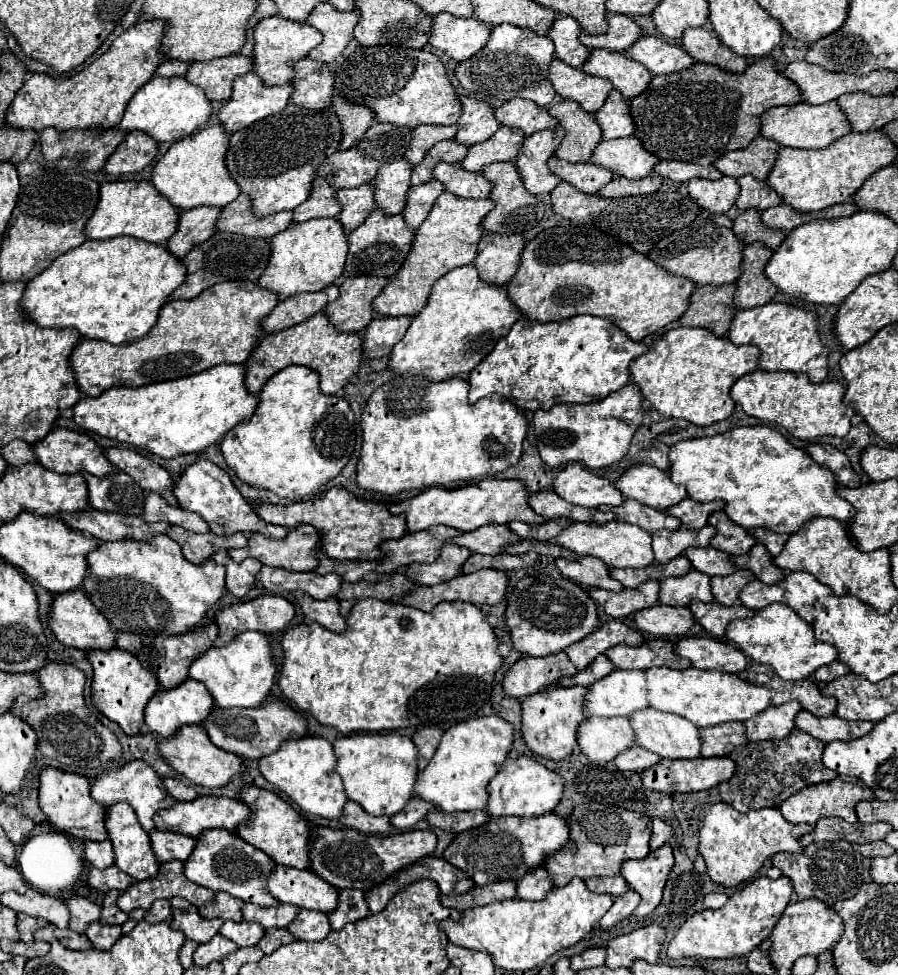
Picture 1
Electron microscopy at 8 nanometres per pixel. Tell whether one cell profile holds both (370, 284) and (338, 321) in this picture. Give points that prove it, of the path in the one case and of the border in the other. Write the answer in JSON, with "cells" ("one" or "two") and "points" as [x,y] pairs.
{"cells":"one","points":[[360,302]]}

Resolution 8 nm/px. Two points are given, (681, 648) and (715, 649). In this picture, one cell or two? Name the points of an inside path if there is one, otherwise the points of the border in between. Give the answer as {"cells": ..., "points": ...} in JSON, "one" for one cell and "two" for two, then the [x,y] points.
{"cells":"one","points":[[707,644]]}

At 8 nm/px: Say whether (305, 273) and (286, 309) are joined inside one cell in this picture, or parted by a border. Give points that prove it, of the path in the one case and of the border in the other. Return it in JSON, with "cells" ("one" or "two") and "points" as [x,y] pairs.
{"cells":"two","points":[[282,299],[287,299],[300,293],[319,292],[319,290],[324,290],[327,286],[334,284]]}

